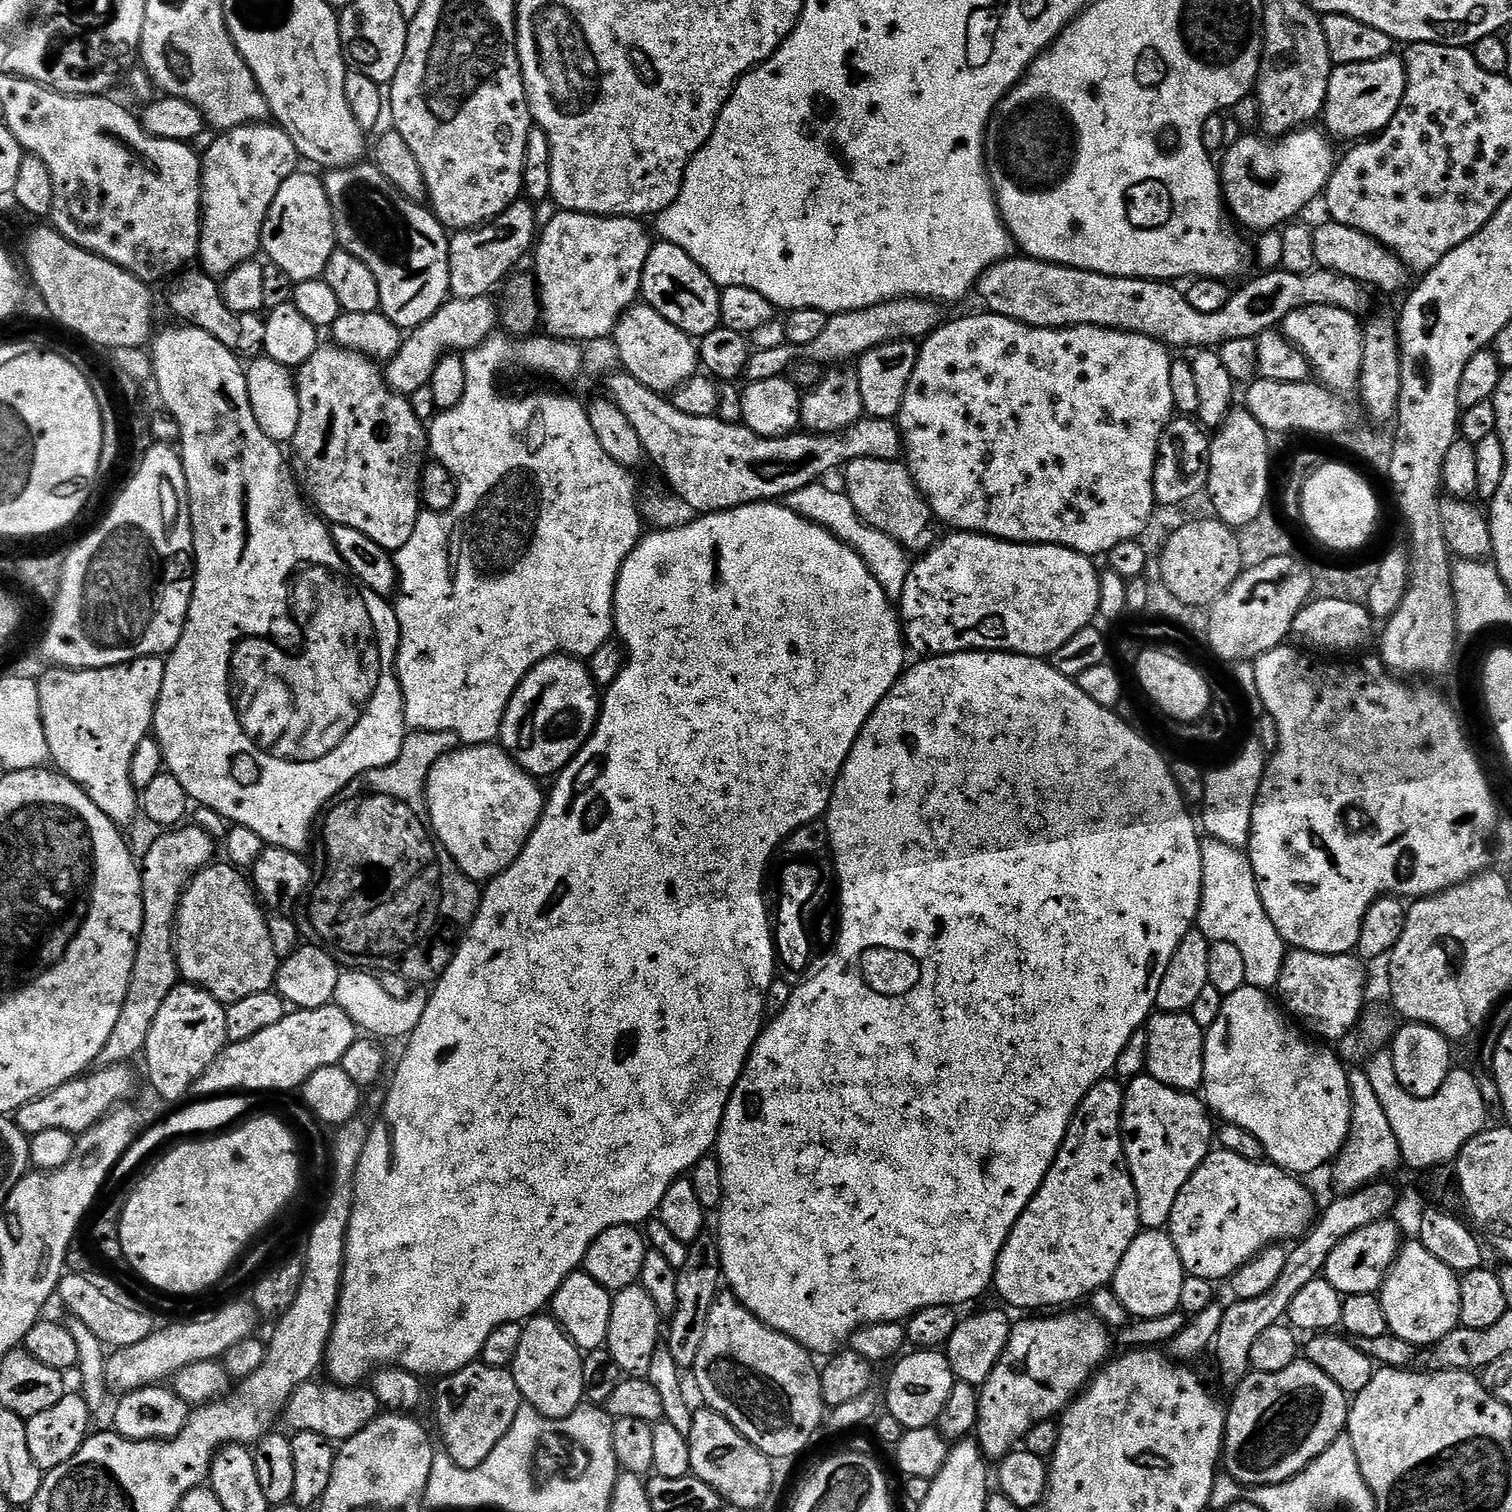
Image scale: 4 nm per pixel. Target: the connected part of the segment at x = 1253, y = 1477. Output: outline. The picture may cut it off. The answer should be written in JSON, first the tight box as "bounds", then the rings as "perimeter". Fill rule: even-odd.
{"bounds":[1224,1360,1350,1488],"perimeter":[[[1306,1360],[1296,1361],[1284,1372],[1250,1374],[1238,1385],[1234,1395],[1225,1415],[1224,1452],[1233,1458],[1237,1478],[1250,1488],[1282,1484],[1298,1475],[1347,1429],[1350,1407],[1347,1394],[1322,1369]]]}

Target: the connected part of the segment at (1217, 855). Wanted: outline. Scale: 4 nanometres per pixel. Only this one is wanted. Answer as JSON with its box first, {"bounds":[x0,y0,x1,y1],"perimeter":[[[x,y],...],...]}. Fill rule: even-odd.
{"bounds":[1197,838,1288,992],"perimeter":[[[1215,838],[1201,845],[1203,886],[1197,929],[1209,943],[1236,946],[1244,959],[1245,983],[1259,992],[1268,992],[1279,985],[1282,965],[1288,954],[1284,940],[1277,932],[1257,890],[1251,859],[1239,847]]]}

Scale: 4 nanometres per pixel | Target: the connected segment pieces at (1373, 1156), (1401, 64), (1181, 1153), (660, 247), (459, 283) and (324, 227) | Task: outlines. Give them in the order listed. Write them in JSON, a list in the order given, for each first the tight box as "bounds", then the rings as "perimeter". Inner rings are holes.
[{"bounds":[1332,1069,1401,1192],"perimeter":[[[1353,1069],[1348,1076],[1351,1090],[1351,1126],[1347,1139],[1339,1155],[1333,1161],[1332,1174],[1342,1192],[1358,1192],[1366,1188],[1366,1184],[1374,1181],[1388,1170],[1401,1163],[1400,1148],[1395,1134],[1390,1128],[1388,1119],[1380,1106],[1378,1097],[1370,1085],[1363,1069]]]},{"bounds":[1322,54,1408,138],"perimeter":[[[1396,54],[1383,56],[1374,62],[1335,65],[1328,79],[1328,93],[1322,113],[1322,121],[1324,120],[1325,124],[1323,127],[1333,137],[1368,138],[1379,134],[1399,110],[1407,85],[1408,70],[1405,61],[1399,60]]]},{"bounds":[1123,1074,1213,1230],"perimeter":[[[1142,1074],[1132,1085],[1127,1085],[1123,1093],[1124,1153],[1128,1155],[1128,1168],[1132,1171],[1132,1181],[1140,1199],[1140,1223],[1145,1229],[1160,1230],[1167,1225],[1178,1194],[1187,1186],[1188,1179],[1199,1170],[1209,1152],[1213,1151],[1212,1124],[1208,1121],[1209,1109],[1202,1100],[1200,1105],[1198,1096],[1191,1091],[1180,1091],[1164,1085],[1149,1074]]]},{"bounds":[640,239,721,338],"perimeter":[[[666,239],[653,243],[650,254],[646,258],[646,266],[640,279],[640,296],[643,303],[648,304],[666,322],[678,326],[687,336],[702,338],[716,328],[721,327],[720,299],[721,289],[716,283],[682,250],[682,246],[674,246]]]},{"bounds":[449,198,538,302],"perimeter":[[[518,198],[504,211],[498,227],[504,233],[496,236],[492,244],[485,248],[476,248],[471,240],[471,235],[456,234],[451,237],[451,252],[449,254],[450,264],[450,286],[451,295],[457,301],[467,302],[469,300],[483,301],[491,293],[495,284],[501,283],[504,276],[524,255],[533,251],[538,240],[538,224],[536,228],[536,212],[533,205],[527,199]]]},{"bounds":[260,170,338,282],"perimeter":[[[297,170],[278,190],[261,230],[260,246],[292,282],[318,280],[338,245],[331,202],[321,177]]]}]

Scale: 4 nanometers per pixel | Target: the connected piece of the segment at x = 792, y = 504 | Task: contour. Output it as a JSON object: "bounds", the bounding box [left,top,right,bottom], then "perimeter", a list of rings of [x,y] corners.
{"bounds":[782,482,910,591],"perimeter":[[[813,482],[804,485],[798,491],[788,492],[782,498],[784,507],[798,514],[800,517],[804,517],[820,525],[827,532],[831,532],[839,541],[854,547],[859,557],[868,563],[870,570],[876,574],[880,574],[879,583],[885,589],[890,588],[899,591],[907,580],[907,575],[910,571],[910,560],[907,560],[904,554],[906,552],[896,548],[895,541],[883,534],[883,532],[875,531],[864,524],[855,512],[850,498],[844,491],[837,490],[836,492],[822,485],[823,483]]]}

